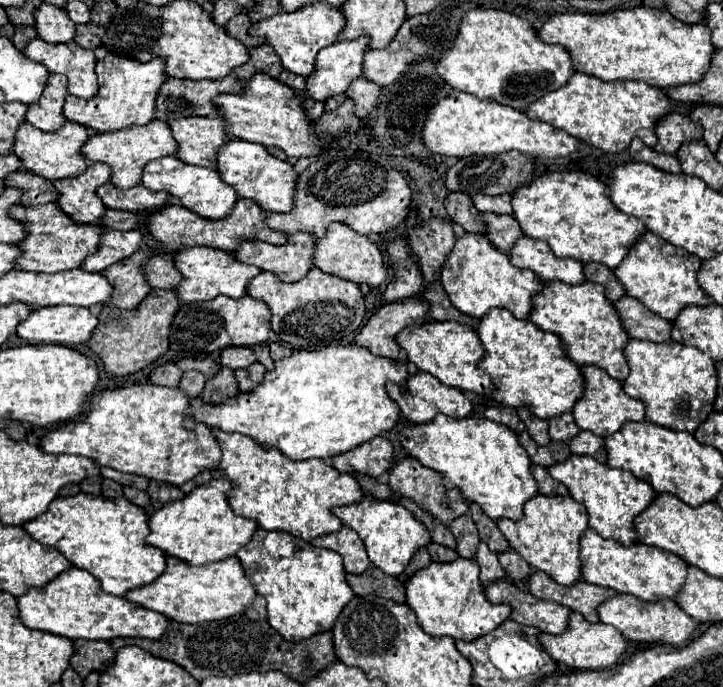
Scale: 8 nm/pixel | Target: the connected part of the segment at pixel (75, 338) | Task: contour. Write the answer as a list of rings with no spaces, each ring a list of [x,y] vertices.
[[[56,306],[36,308],[18,326],[18,336],[28,344],[82,344],[88,342],[98,318],[88,308]]]

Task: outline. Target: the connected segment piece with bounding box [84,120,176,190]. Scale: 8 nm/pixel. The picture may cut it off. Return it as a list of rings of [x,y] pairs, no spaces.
[[[154,120],[146,126],[128,126],[116,132],[104,132],[104,134],[94,134],[88,138],[84,144],[84,156],[92,162],[104,162],[112,168],[112,182],[128,190],[140,182],[142,170],[148,162],[164,156],[172,156],[176,152],[176,140],[172,136],[172,130],[168,128],[166,120]]]

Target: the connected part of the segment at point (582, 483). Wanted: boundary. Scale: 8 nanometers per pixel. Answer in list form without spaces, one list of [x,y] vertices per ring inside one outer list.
[[[570,456],[566,462],[554,464],[548,468],[550,476],[564,486],[568,486],[572,498],[586,506],[590,516],[590,528],[596,530],[602,538],[632,546],[636,542],[634,518],[644,512],[656,498],[654,488],[626,470],[614,470],[608,464],[600,464],[592,456]]]

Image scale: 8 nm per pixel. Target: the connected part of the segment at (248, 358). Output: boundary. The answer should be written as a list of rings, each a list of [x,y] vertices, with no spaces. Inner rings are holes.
[[[226,348],[220,354],[220,364],[230,368],[230,370],[238,370],[238,368],[248,368],[250,364],[256,362],[256,356],[252,352],[252,348]]]

